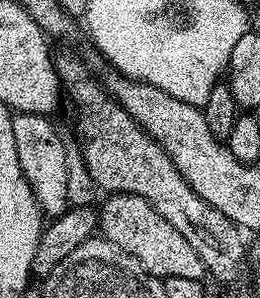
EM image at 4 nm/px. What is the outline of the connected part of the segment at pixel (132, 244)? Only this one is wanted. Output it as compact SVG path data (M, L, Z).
M115 193L104 199L106 201L99 205L100 236L123 252L130 253L145 272L162 279L182 277L201 281L206 276L205 264L199 259L195 247L191 247L191 243L187 243L187 239L183 239L183 235L179 235L179 231L175 231L175 227L171 227L171 223L147 203L147 199L130 193Z

